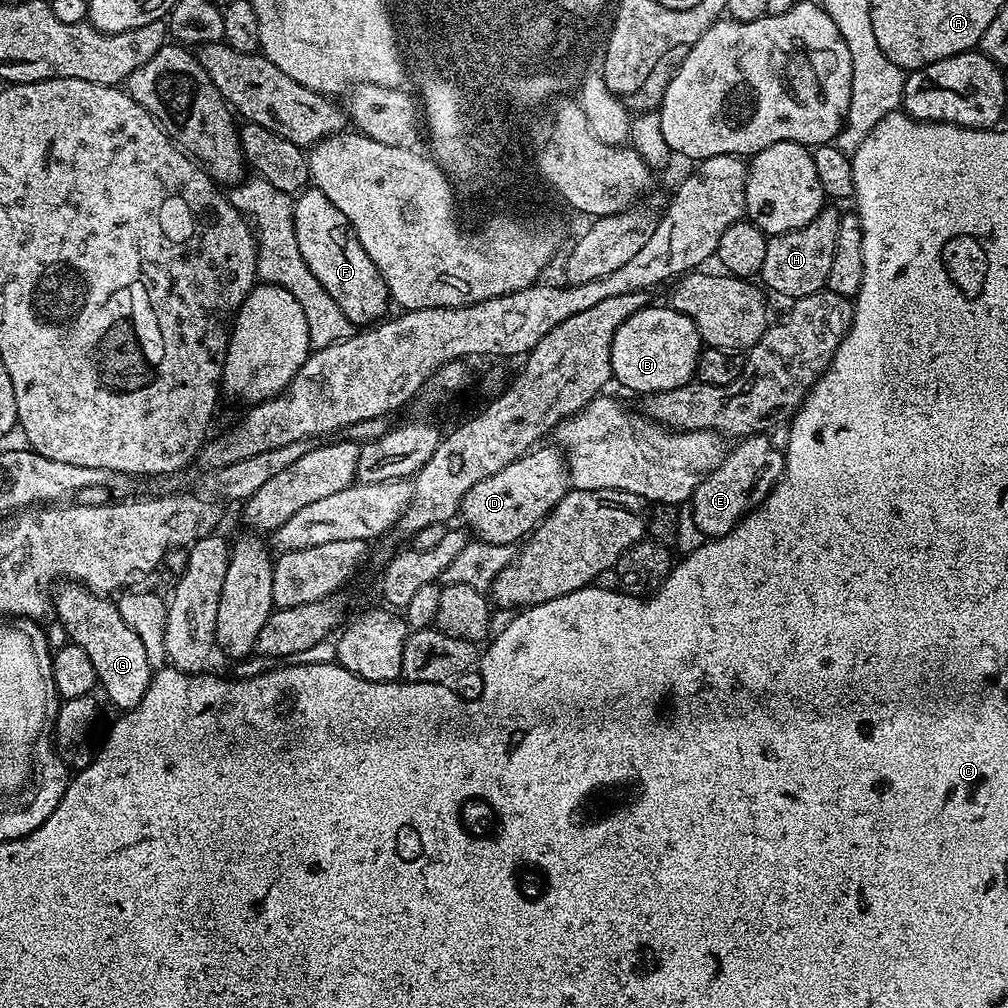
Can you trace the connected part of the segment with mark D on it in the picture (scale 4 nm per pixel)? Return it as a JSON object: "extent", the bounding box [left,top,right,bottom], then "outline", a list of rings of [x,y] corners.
{"extent":[458,446,570,546],"outline":[[[555,446],[544,447],[529,450],[519,460],[510,462],[510,466],[498,470],[498,474],[482,478],[478,486],[464,495],[458,516],[461,521],[464,519],[469,524],[467,527],[477,541],[509,546],[523,541],[570,491],[568,465],[565,464],[560,449]]]}

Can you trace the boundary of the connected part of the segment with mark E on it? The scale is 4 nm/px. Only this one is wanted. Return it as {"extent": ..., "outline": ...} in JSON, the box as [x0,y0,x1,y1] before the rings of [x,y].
{"extent":[690,435,784,538],"outline":[[[771,435],[746,436],[727,449],[724,460],[694,490],[690,501],[692,520],[701,537],[715,538],[730,534],[743,516],[759,508],[784,473],[784,454],[772,445]]]}

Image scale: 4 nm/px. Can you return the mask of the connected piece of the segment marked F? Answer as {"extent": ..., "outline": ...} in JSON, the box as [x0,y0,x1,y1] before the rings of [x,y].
{"extent":[292,186,390,325],"outline":[[[309,186],[295,197],[292,221],[294,238],[298,238],[298,254],[302,254],[302,262],[310,274],[322,282],[322,290],[338,302],[338,310],[350,318],[352,325],[375,325],[385,315],[383,312],[390,308],[388,287],[378,266],[370,262],[370,254],[362,250],[362,242],[358,242],[346,214],[342,214],[322,190]]]}

